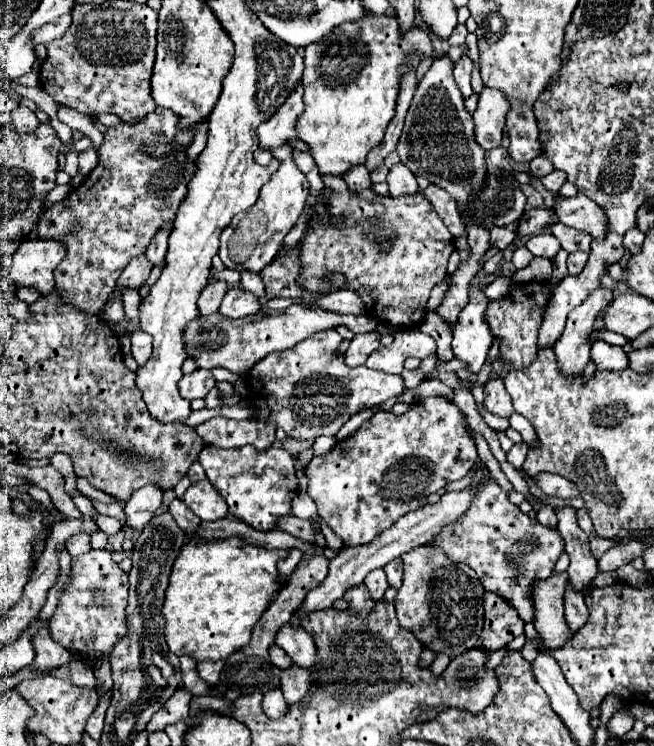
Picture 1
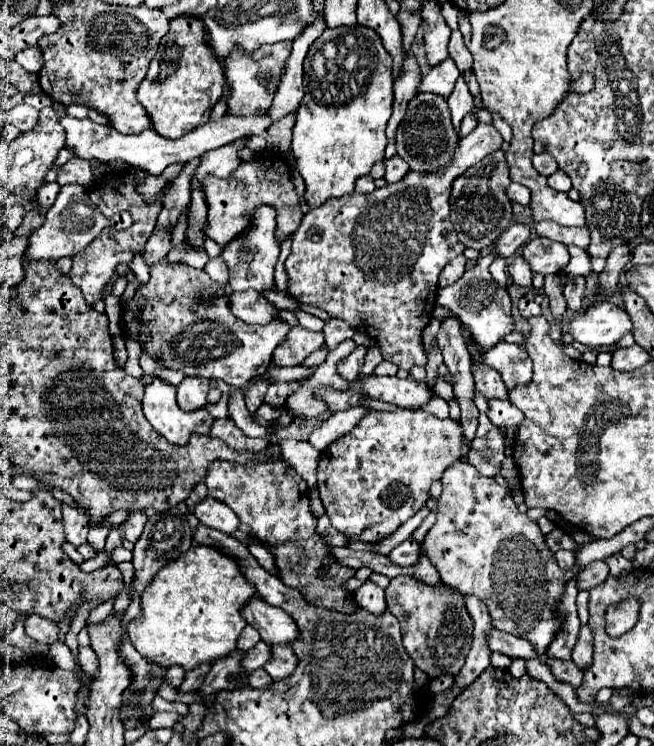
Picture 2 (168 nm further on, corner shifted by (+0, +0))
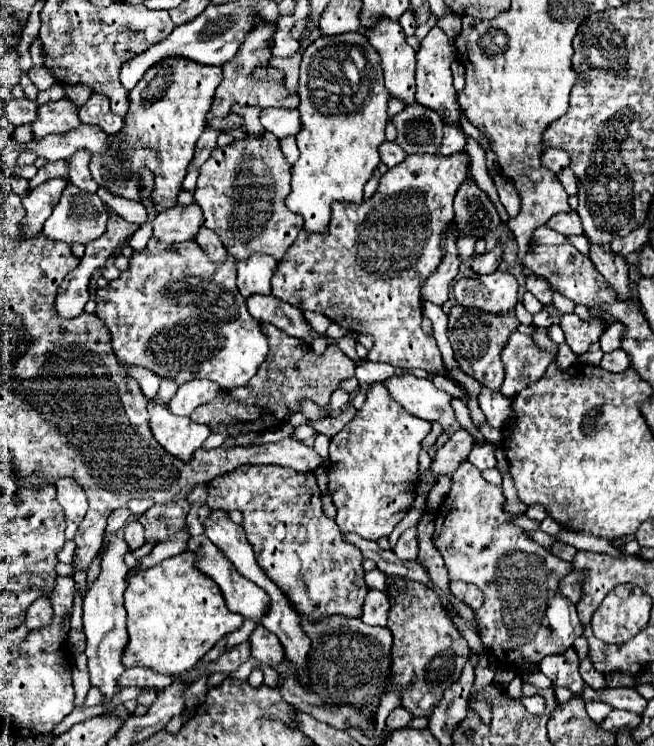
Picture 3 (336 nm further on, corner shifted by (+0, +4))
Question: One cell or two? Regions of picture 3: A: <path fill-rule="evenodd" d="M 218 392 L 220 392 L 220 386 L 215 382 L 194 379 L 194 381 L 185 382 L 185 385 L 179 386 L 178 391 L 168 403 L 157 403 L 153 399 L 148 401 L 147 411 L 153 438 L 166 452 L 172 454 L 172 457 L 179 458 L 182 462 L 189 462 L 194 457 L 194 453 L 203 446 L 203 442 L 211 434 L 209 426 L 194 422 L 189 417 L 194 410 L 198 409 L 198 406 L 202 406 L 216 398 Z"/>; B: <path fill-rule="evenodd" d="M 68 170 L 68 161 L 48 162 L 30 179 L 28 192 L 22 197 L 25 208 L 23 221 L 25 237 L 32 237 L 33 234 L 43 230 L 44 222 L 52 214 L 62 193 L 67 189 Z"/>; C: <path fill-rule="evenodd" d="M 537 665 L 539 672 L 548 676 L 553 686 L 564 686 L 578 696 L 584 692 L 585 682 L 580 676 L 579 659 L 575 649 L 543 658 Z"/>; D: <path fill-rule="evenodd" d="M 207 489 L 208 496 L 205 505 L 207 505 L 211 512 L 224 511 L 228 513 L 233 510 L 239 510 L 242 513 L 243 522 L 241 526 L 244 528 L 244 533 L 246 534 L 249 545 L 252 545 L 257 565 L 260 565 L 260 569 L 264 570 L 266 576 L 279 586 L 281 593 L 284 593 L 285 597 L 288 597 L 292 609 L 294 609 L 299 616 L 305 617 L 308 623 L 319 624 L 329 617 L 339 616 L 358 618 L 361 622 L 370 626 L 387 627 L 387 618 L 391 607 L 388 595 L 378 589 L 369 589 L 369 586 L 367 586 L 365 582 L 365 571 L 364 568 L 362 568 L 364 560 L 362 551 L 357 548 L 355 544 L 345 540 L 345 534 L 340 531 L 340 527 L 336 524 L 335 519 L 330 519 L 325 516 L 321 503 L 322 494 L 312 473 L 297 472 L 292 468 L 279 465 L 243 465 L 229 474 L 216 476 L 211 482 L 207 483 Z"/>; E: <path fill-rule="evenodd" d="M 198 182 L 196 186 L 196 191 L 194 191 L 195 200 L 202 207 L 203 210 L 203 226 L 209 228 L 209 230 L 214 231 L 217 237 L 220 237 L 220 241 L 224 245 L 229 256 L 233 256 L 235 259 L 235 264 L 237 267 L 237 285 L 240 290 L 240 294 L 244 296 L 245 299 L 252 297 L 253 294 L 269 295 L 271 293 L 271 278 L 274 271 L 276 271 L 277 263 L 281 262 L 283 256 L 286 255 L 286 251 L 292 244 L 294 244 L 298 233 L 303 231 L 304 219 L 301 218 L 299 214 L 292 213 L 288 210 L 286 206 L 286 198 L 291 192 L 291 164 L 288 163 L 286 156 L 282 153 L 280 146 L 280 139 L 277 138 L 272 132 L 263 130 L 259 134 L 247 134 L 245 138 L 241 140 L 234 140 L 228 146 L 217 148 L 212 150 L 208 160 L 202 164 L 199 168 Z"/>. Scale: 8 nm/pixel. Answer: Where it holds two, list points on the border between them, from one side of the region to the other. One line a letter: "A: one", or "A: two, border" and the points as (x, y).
A: two, border (167, 403), (167, 407), (174, 414), (186, 415), (188, 417)
B: two, border (66, 178), (56, 177), (47, 179), (28, 192)
C: one
D: two, border (369, 589), (364, 597), (359, 618)
E: two, border (235, 259), (245, 259), (251, 253), (259, 252), (270, 255), (276, 263)

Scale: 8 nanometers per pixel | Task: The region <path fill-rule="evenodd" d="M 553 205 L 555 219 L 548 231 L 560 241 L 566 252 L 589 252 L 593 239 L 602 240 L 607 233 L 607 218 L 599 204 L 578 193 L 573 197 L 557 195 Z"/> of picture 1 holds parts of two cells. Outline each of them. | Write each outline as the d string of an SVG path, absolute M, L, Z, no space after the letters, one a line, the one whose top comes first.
M581 193L573 197L557 195L555 200L552 209L557 221L588 233L593 239L604 239L607 233L607 218L599 204Z
M556 218L549 223L547 229L560 241L562 249L566 250L566 252L589 252L593 241L593 237L590 234L572 229L562 224L562 222L557 221Z

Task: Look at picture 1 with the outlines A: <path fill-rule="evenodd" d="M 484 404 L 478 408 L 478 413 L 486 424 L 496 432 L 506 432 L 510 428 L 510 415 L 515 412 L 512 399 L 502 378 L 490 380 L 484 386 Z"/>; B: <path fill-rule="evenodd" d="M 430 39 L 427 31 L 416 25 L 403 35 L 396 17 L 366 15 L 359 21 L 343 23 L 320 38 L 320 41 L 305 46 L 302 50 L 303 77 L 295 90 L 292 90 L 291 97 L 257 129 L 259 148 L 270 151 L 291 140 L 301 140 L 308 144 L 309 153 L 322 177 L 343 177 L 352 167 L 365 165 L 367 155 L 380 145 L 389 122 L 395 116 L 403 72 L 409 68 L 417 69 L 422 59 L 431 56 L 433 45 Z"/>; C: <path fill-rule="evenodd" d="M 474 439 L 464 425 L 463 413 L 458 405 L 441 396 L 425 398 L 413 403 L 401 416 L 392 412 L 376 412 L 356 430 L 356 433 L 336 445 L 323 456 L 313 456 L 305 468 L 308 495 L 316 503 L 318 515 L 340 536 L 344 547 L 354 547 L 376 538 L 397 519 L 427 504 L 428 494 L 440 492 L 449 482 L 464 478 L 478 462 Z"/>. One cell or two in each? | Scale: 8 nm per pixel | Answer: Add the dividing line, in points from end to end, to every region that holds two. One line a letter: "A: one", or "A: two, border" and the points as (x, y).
A: two, border (483, 406), (493, 413), (507, 418)
B: two, border (300, 81), (304, 90), (302, 95), (304, 109), (295, 120), (296, 139)
C: one

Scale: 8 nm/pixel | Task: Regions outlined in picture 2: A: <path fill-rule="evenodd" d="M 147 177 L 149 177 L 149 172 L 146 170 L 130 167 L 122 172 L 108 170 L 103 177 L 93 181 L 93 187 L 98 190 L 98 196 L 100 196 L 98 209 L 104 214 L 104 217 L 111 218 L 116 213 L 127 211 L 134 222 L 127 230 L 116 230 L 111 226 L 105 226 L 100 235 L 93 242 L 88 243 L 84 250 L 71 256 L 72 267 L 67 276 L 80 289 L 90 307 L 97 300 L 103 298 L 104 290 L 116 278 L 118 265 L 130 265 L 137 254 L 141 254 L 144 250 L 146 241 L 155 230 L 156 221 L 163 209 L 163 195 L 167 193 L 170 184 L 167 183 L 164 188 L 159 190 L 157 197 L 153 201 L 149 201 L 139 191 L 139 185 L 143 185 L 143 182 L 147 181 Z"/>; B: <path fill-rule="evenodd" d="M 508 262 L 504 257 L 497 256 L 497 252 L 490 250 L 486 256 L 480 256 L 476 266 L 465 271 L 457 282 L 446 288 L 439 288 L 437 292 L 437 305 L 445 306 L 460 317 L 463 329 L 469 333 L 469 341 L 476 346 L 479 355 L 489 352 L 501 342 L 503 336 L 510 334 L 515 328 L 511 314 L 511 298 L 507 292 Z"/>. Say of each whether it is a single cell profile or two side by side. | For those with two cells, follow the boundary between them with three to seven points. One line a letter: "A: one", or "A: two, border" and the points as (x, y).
A: one
B: two, border (497, 256), (488, 266), (487, 270), (500, 286), (506, 288)

